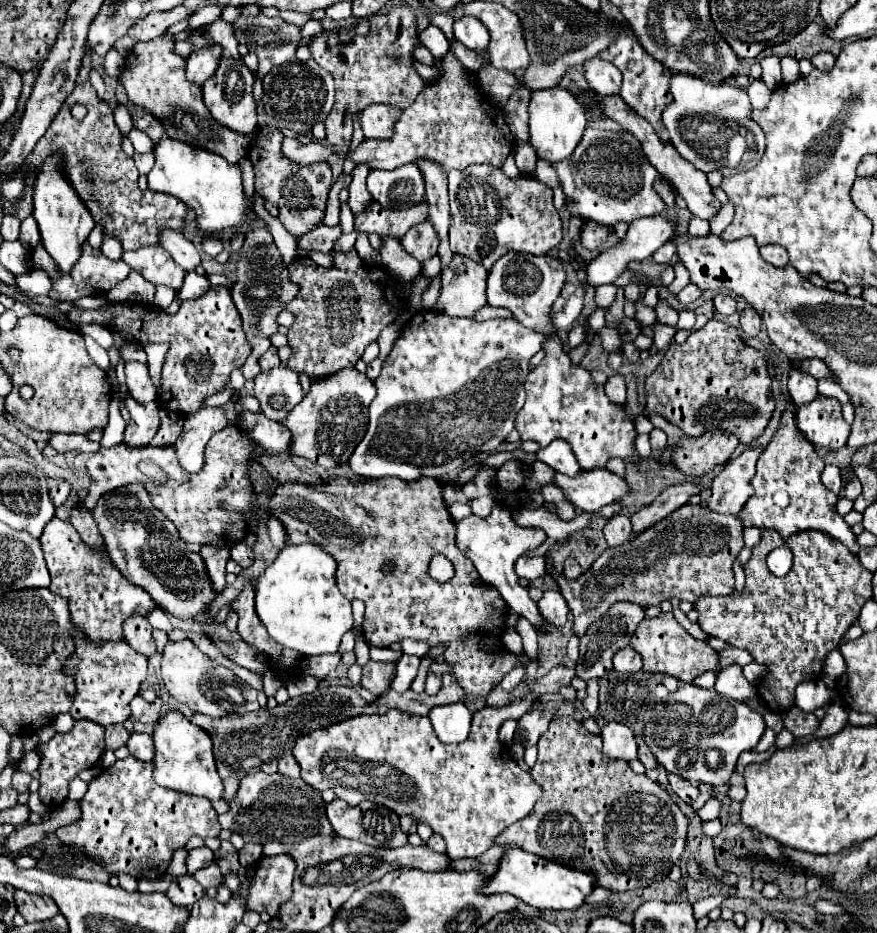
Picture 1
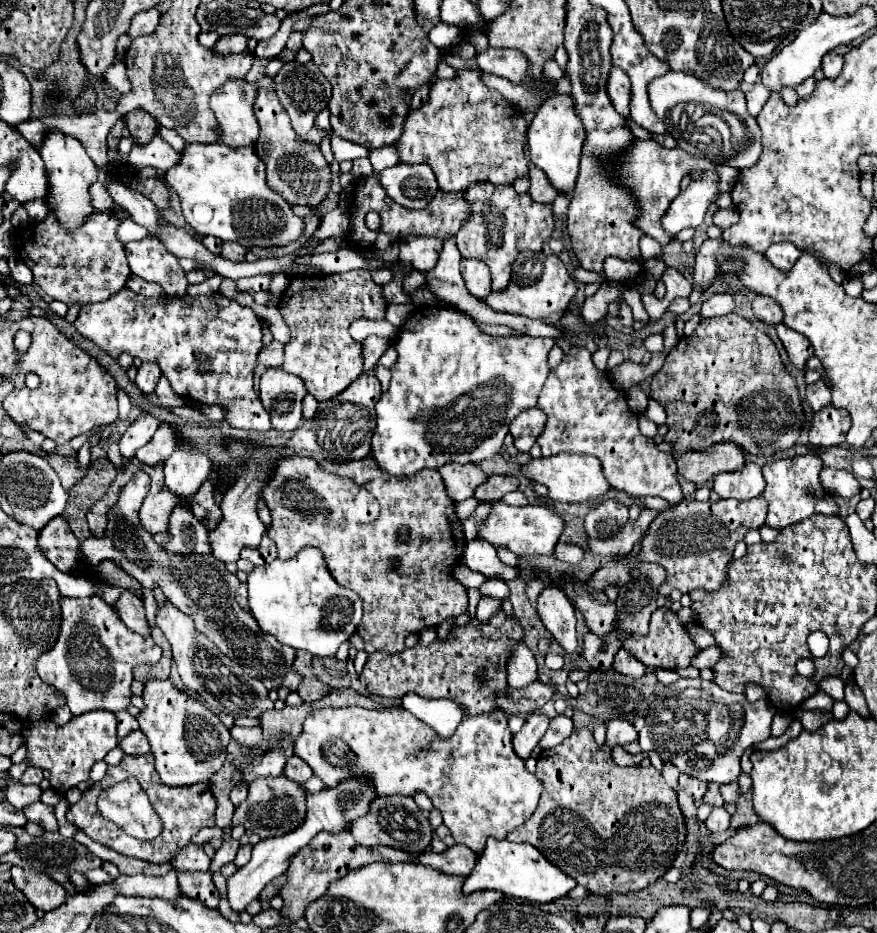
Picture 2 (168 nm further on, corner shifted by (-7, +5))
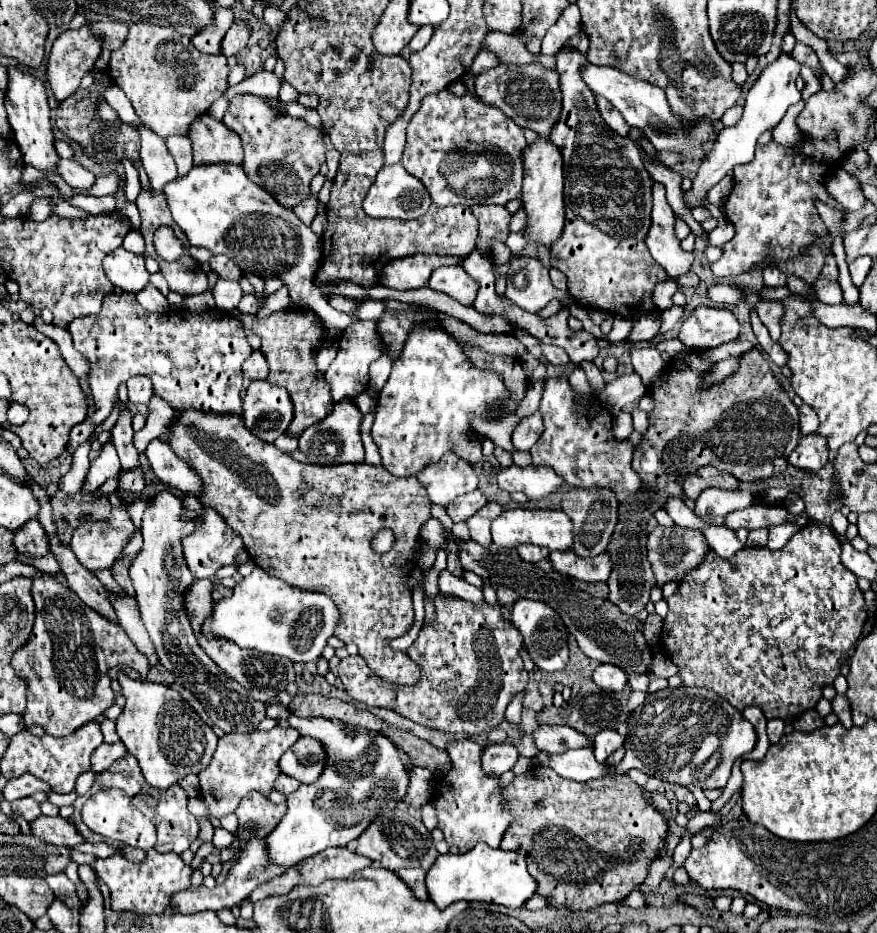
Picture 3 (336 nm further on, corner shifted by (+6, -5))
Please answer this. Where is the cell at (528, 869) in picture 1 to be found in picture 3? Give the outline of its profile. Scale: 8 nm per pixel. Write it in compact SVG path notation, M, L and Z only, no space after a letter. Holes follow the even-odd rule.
M479 842L467 854L443 854L443 856L439 856L435 860L435 864L429 868L425 884L427 884L429 898L441 910L457 900L493 902L493 904L503 904L509 908L519 908L537 890L537 882L527 872L523 856L519 856L515 852L505 852L499 848L493 850L483 842Z

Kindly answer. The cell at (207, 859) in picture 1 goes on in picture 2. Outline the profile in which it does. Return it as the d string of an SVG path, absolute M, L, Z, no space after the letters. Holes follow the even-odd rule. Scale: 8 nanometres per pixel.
M188 844L186 848L182 848L172 860L172 866L174 870L178 872L206 872L210 868L210 858L206 856L204 848L202 846L196 846L196 844Z

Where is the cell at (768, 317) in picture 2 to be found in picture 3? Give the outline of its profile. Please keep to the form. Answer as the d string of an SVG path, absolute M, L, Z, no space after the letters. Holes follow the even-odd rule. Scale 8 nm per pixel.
M759 300L757 302L757 312L765 328L769 330L771 338L777 342L781 336L781 318L785 314L781 302L769 302L769 300Z

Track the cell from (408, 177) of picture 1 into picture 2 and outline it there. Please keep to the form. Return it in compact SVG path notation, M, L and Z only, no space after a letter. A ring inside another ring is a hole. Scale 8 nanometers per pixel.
M396 164L384 168L378 178L386 194L404 208L426 208L438 190L436 176L428 164Z

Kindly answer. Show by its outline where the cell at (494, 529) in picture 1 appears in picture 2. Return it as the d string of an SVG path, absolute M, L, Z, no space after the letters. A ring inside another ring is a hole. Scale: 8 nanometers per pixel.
M500 500L500 502L492 504L492 510L490 510L488 518L480 524L476 538L490 542L496 550L506 548L506 550L514 552L516 556L530 556L530 554L552 556L554 548L556 548L556 540L560 538L562 530L564 530L562 518L548 508L542 508L542 506L514 508Z

